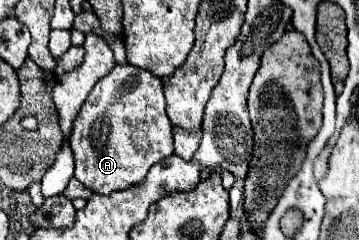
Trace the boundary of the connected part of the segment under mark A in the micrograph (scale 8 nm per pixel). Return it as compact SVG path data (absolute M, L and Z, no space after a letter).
M115 65L101 81L97 81L87 101L83 103L81 113L77 115L77 121L73 123L73 135L69 145L75 159L75 177L87 189L103 195L129 189L141 183L157 161L173 153L171 131L173 131L173 125L167 119L161 79L147 69L139 69L133 65Z

